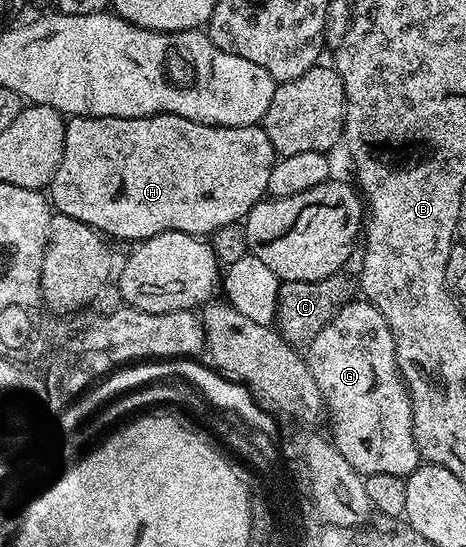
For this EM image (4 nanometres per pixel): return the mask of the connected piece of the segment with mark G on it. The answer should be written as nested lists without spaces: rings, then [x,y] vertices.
[[[353,298],[344,304],[336,317],[307,345],[306,359],[314,374],[314,382],[318,382],[318,390],[324,395],[327,415],[332,415],[331,439],[350,466],[359,472],[364,464],[376,464],[376,468],[368,468],[364,476],[388,474],[388,468],[396,468],[396,456],[404,452],[404,464],[412,460],[412,464],[420,467],[422,457],[416,449],[412,429],[412,400],[400,376],[392,331],[388,328],[388,319],[371,302]]]

